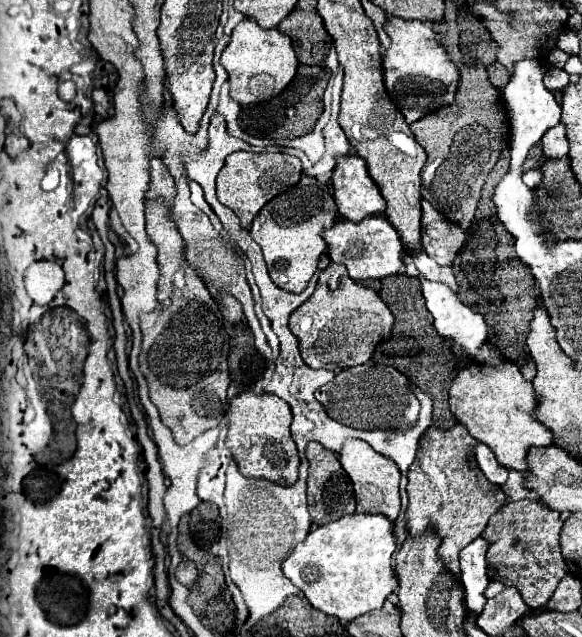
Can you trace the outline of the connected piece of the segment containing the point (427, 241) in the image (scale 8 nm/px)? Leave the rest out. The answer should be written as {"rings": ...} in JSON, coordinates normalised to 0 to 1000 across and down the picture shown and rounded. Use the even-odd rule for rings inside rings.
{"rings":[[[725,312],[725,391],[756,416],[777,416],[804,363],[773,350],[756,331]]]}

